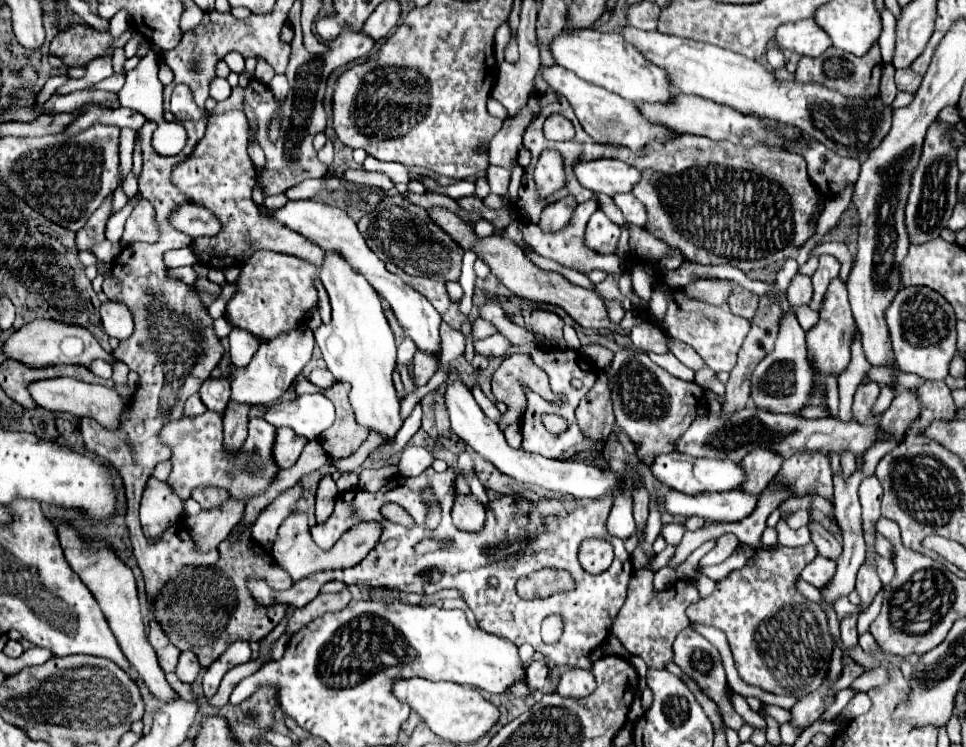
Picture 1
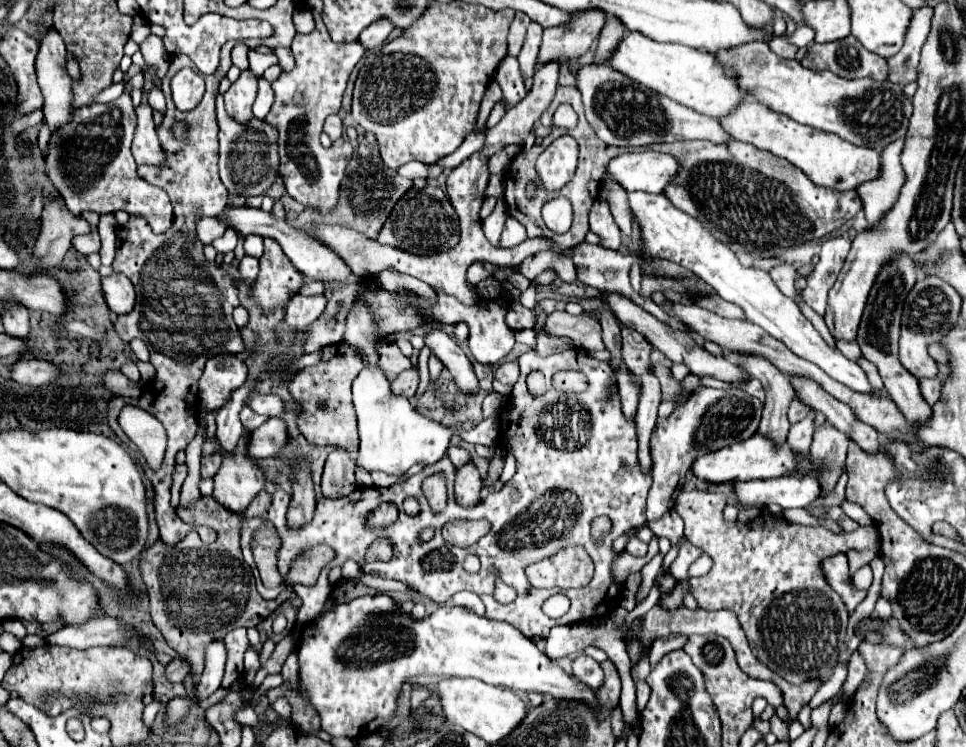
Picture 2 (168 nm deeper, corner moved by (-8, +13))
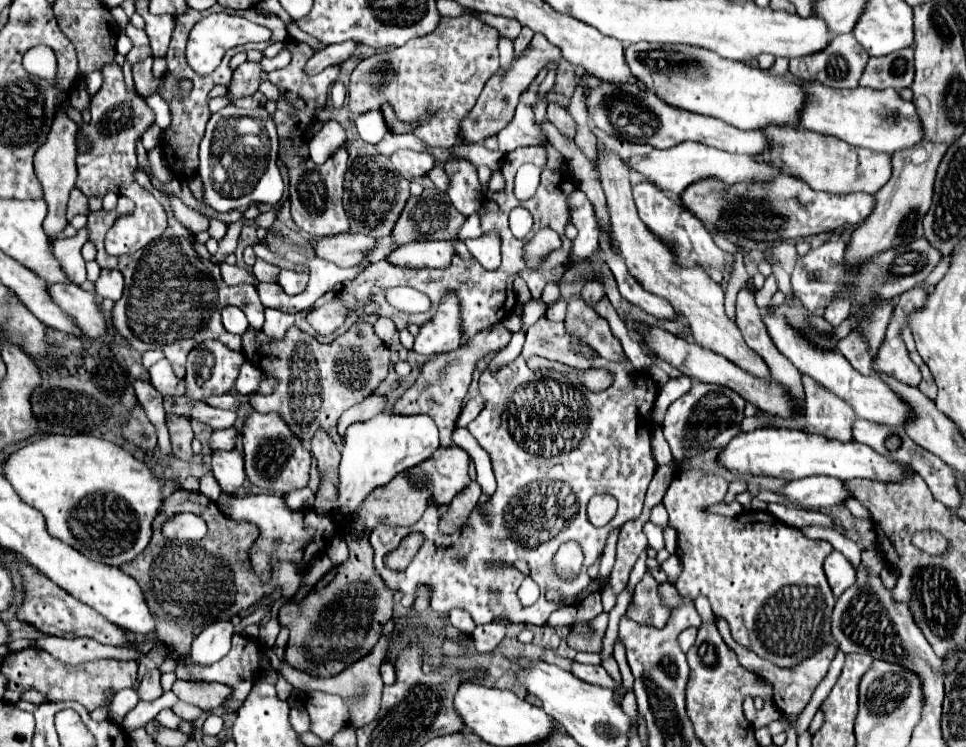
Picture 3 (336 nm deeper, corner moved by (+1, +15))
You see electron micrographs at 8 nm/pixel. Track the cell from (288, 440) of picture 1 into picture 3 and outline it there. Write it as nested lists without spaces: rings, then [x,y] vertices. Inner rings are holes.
[[[233,427],[213,431],[209,437],[211,451],[229,451],[235,447],[235,443],[237,443],[237,431]]]

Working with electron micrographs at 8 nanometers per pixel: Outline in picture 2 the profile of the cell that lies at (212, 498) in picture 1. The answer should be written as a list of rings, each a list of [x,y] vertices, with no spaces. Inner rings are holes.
[[[214,453],[212,457],[202,459],[202,477],[204,479],[212,479],[218,473],[220,463],[222,463],[222,455],[220,453]]]

